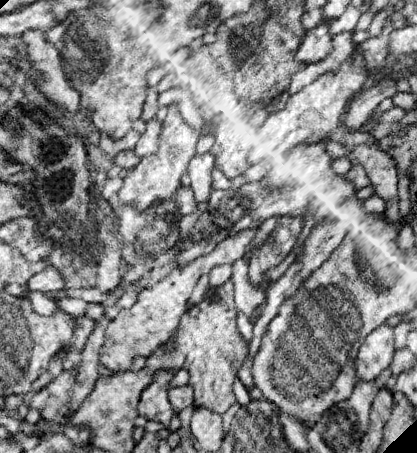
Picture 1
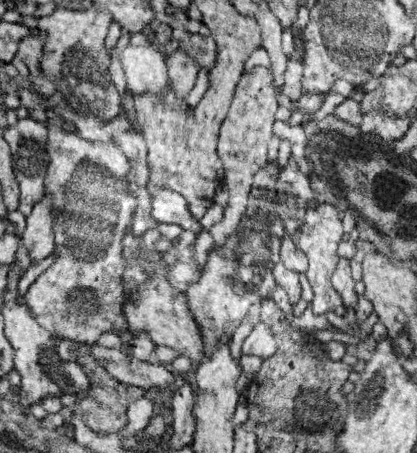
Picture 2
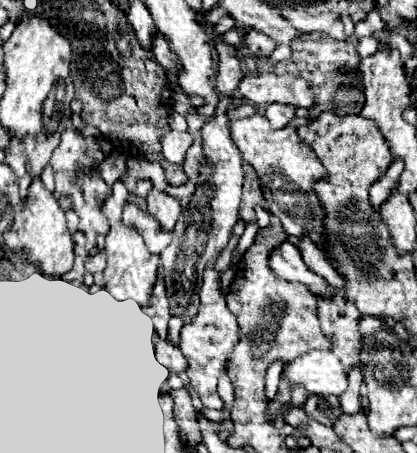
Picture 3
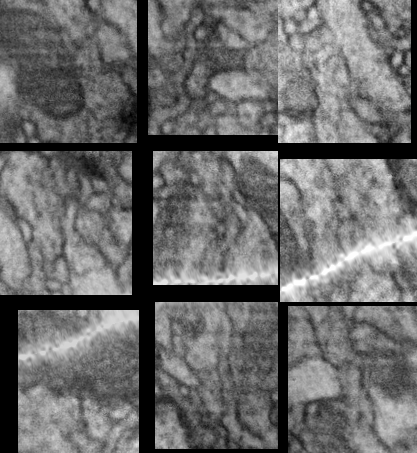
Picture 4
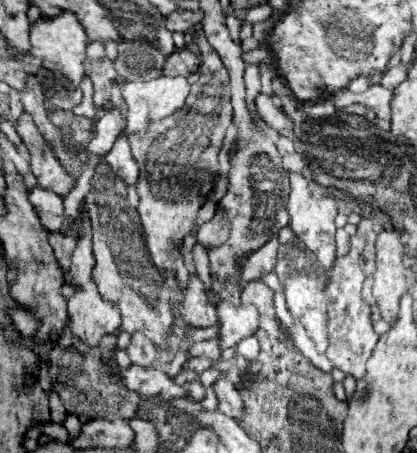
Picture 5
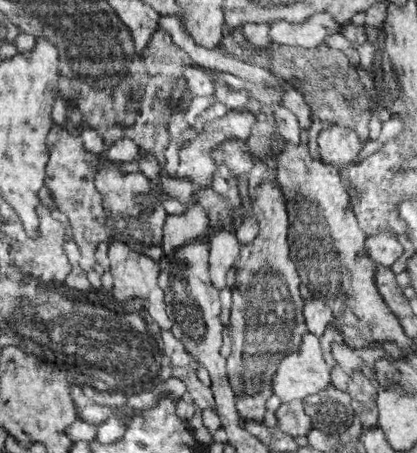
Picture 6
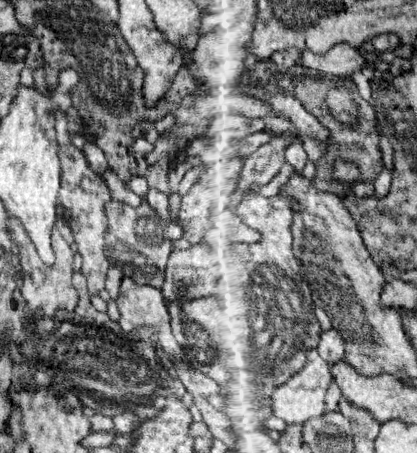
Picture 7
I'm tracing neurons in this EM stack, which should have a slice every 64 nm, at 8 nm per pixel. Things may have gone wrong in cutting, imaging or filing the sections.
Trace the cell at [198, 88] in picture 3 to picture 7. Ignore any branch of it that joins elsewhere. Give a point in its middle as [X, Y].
[175, 17]

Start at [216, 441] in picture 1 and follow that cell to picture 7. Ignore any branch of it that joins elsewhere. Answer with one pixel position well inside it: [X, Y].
[303, 398]

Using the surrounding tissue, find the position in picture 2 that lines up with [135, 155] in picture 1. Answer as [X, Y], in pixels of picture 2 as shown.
[343, 262]

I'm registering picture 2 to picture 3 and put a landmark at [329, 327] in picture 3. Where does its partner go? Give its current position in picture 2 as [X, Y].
[140, 130]

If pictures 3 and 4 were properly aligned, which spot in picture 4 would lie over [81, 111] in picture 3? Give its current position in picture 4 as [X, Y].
[34, 128]

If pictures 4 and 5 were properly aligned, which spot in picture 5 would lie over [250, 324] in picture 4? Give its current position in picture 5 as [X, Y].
[199, 152]

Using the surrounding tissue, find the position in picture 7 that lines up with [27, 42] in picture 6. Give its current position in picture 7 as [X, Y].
[45, 63]

